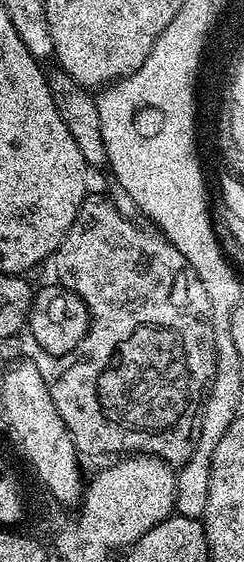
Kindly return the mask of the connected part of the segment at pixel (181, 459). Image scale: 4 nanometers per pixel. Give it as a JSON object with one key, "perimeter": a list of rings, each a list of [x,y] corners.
{"perimeter":[[[86,196],[77,212],[77,218],[73,220],[73,226],[65,232],[61,246],[57,248],[55,262],[57,261],[57,277],[66,289],[70,289],[73,294],[82,301],[89,312],[89,329],[83,335],[83,339],[77,344],[74,361],[66,360],[65,366],[61,369],[61,374],[57,378],[48,382],[51,399],[54,400],[55,407],[58,408],[59,415],[62,416],[63,423],[66,424],[67,431],[70,432],[71,439],[75,443],[78,454],[85,453],[117,453],[113,455],[136,455],[145,453],[149,457],[158,457],[167,464],[180,467],[191,459],[195,429],[189,426],[189,408],[193,405],[193,400],[197,396],[208,390],[209,383],[215,375],[215,351],[213,350],[214,326],[209,326],[209,313],[211,306],[207,291],[203,291],[203,283],[189,268],[187,259],[179,255],[176,247],[161,234],[161,230],[152,224],[136,225],[129,217],[124,217],[115,206],[109,201],[104,201],[101,197]]]}

